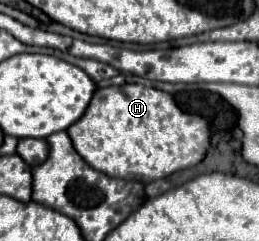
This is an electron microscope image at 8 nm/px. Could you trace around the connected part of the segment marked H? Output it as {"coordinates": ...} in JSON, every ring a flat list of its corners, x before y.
{"coordinates":[[147,85,97,89,87,111,67,129,67,135,75,151,93,169,109,177,141,183,197,165,209,145,209,129,203,117,181,111,169,93]]}

